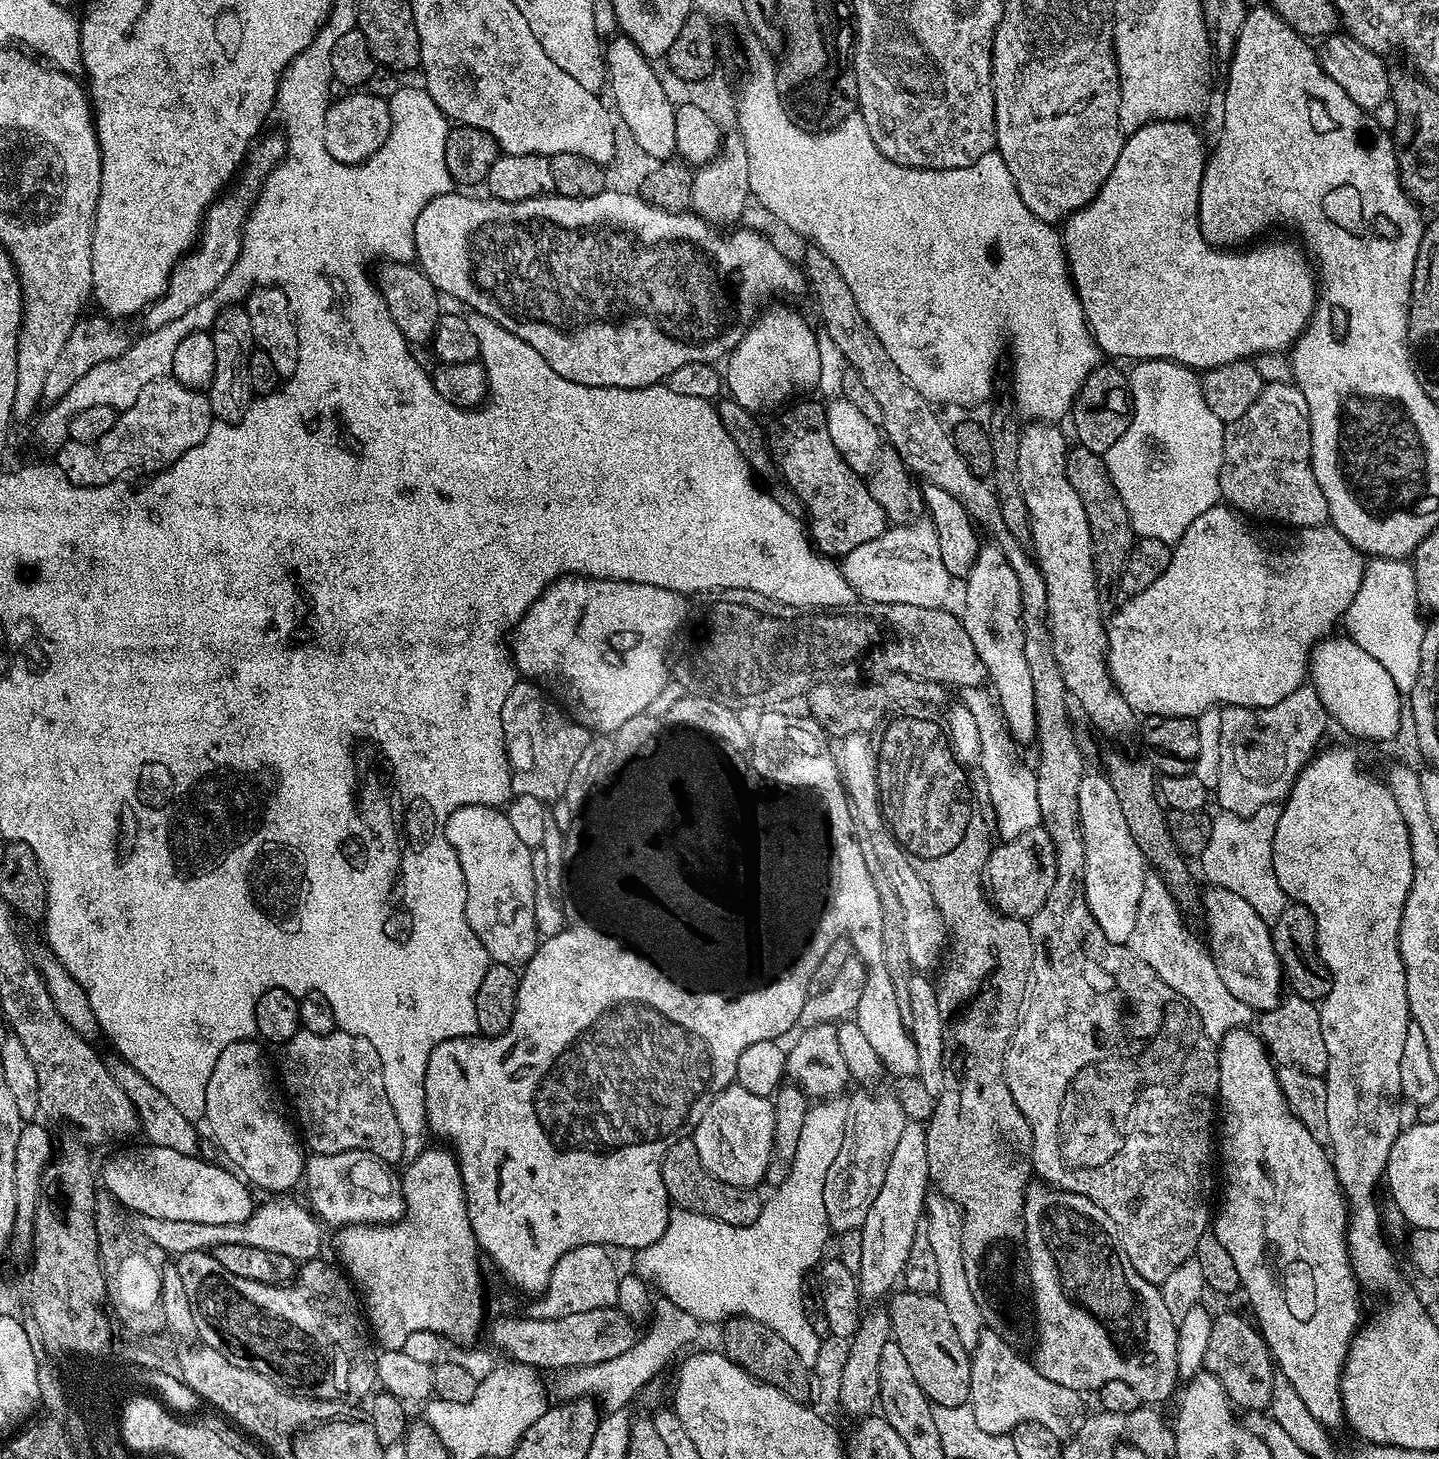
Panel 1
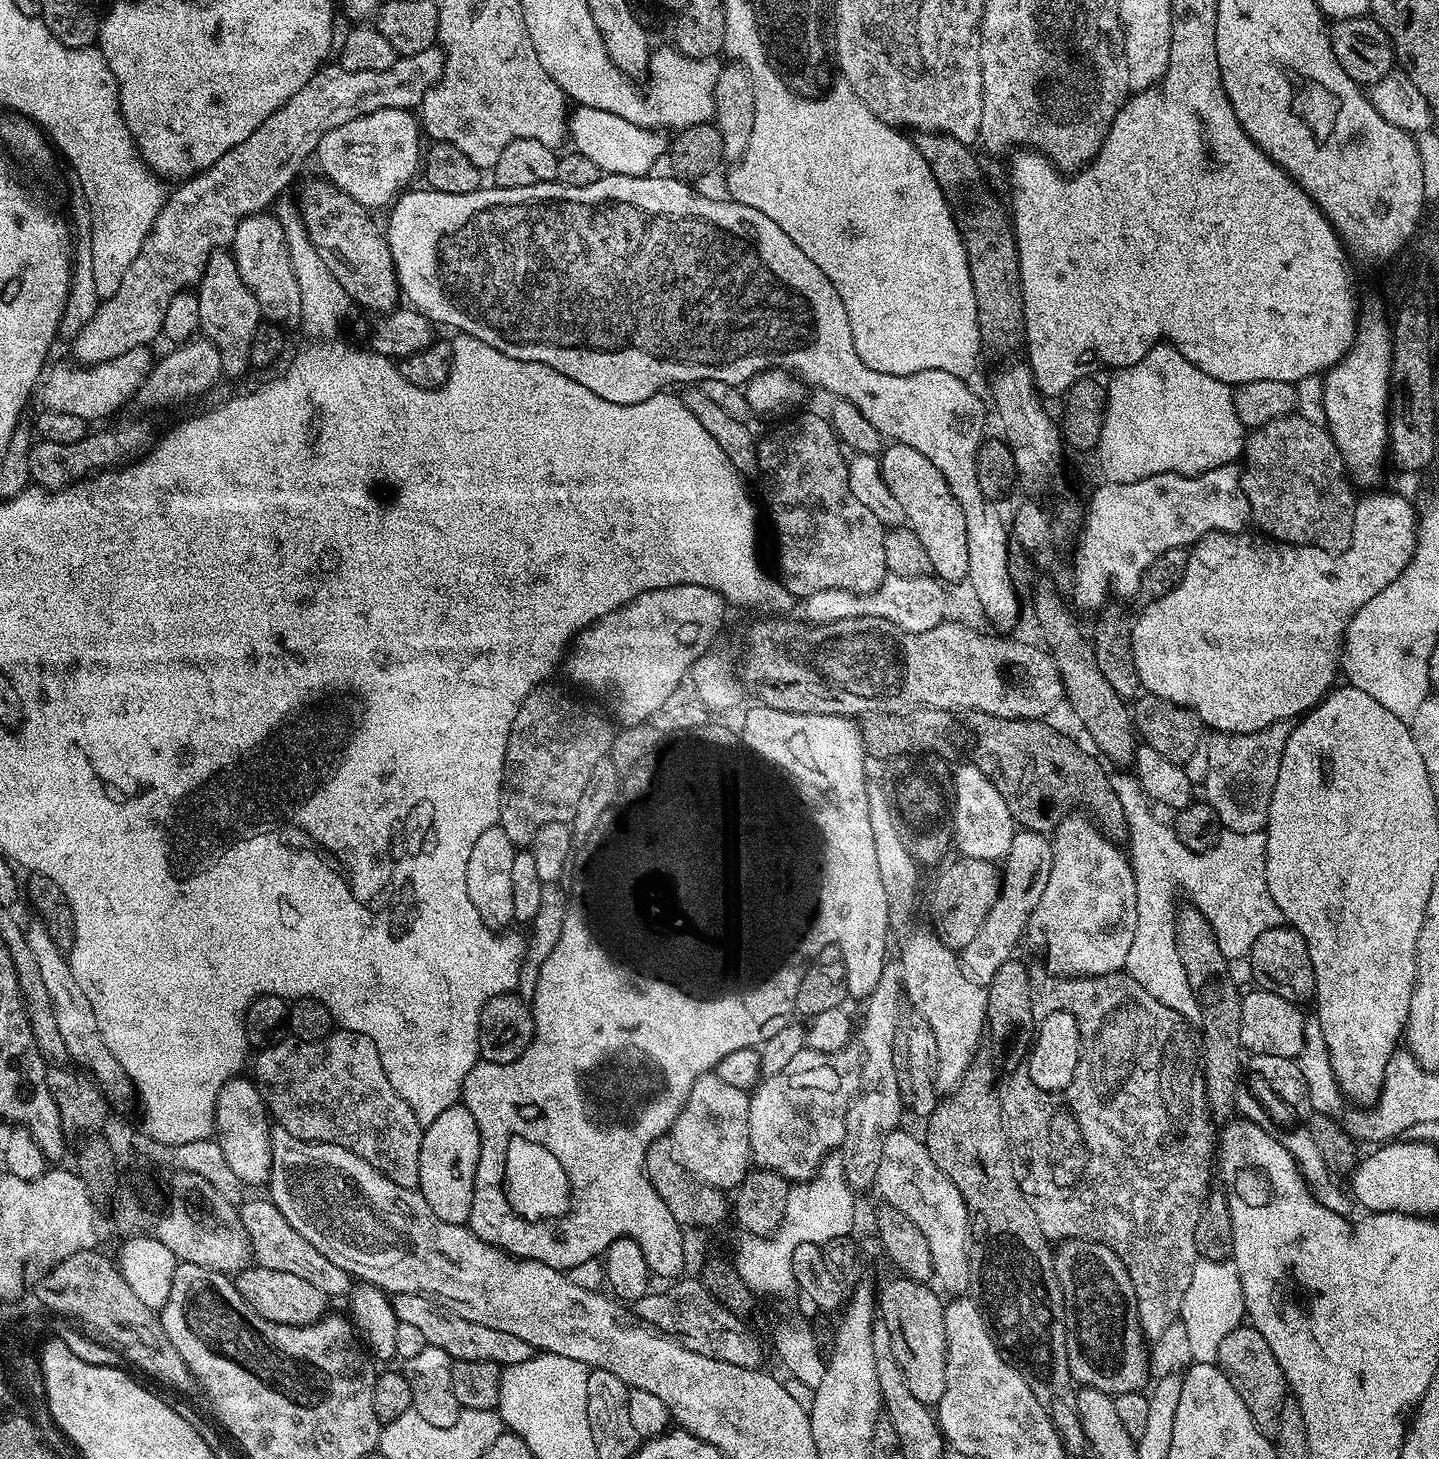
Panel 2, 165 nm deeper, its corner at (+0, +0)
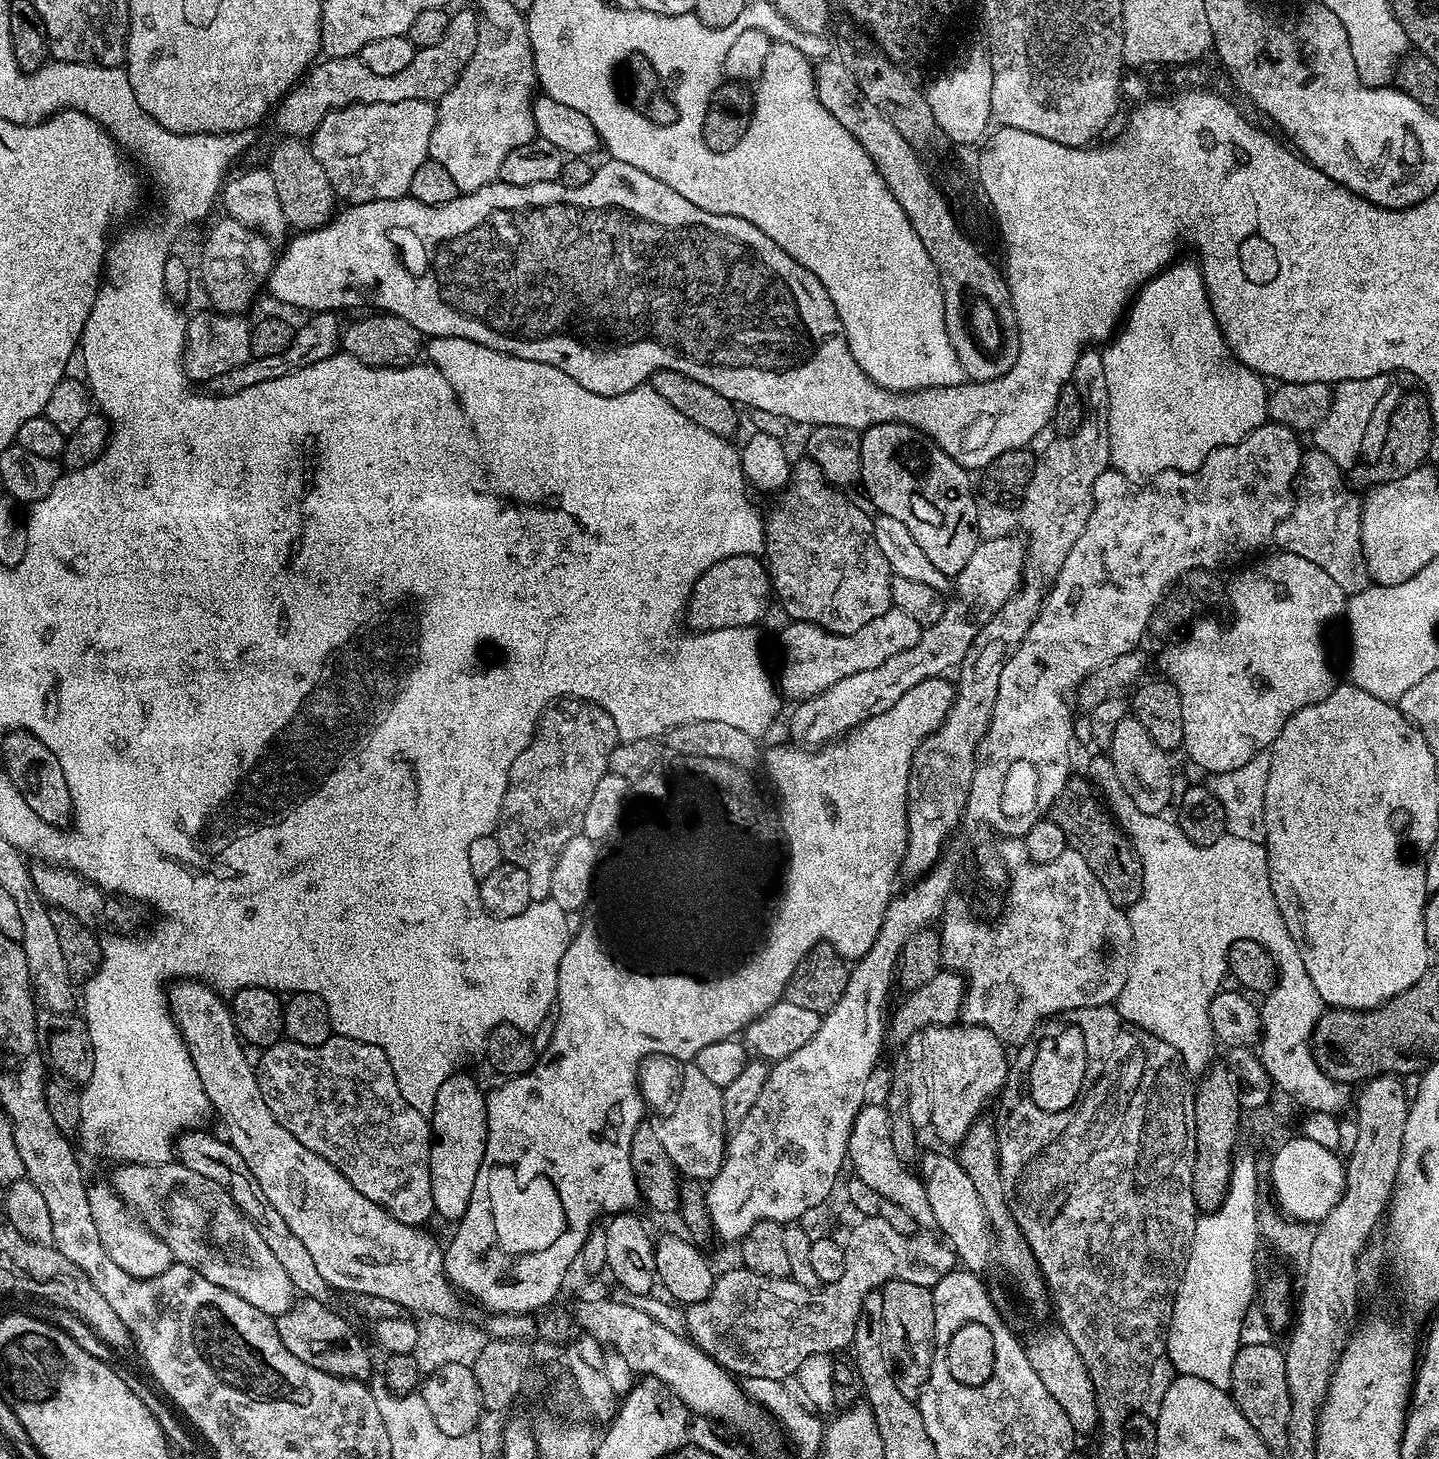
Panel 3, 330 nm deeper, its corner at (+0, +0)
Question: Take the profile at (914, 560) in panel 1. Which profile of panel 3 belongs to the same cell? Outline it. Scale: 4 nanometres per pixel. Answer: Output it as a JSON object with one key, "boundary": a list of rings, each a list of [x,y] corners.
{"boundary":[[[895,606],[886,614],[874,618],[874,622],[866,622],[862,630],[849,636],[837,636],[835,632],[827,632],[809,620],[794,620],[785,625],[780,632],[780,656],[784,659],[784,665],[780,668],[778,688],[792,702],[809,700],[811,696],[822,694],[822,690],[834,686],[834,682],[850,674],[882,666],[886,658],[894,658],[894,654],[914,646],[922,631],[922,625]]]}

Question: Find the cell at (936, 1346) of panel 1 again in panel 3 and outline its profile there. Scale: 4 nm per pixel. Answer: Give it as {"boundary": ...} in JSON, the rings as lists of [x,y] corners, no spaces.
{"boundary":[[[891,1280],[879,1289],[882,1294],[882,1315],[886,1317],[887,1355],[894,1369],[898,1390],[913,1402],[919,1401],[920,1391],[928,1381],[932,1365],[934,1338],[934,1298],[931,1288],[914,1286],[914,1282]]]}

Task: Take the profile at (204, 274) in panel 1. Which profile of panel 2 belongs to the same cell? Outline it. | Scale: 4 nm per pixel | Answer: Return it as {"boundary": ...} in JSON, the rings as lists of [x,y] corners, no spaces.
{"boundary":[[[433,46],[422,50],[413,56],[401,56],[394,62],[394,66],[390,66],[390,70],[358,70],[351,72],[340,67],[339,63],[325,63],[314,74],[314,78],[310,78],[310,82],[306,82],[306,86],[302,86],[302,90],[298,90],[298,94],[294,94],[294,98],[290,98],[278,110],[274,110],[270,114],[270,118],[266,118],[266,122],[262,122],[262,126],[258,126],[258,130],[254,130],[254,134],[250,134],[250,138],[246,138],[246,142],[238,142],[238,146],[234,146],[230,150],[226,150],[226,154],[222,154],[222,158],[218,158],[218,162],[214,162],[205,172],[197,172],[195,176],[185,179],[183,182],[175,185],[176,189],[171,189],[170,195],[165,199],[162,210],[158,214],[158,218],[152,223],[150,234],[144,240],[142,250],[138,250],[138,258],[134,258],[134,262],[130,262],[130,270],[126,270],[126,274],[122,274],[122,282],[118,282],[118,290],[114,290],[114,294],[108,300],[103,301],[91,318],[90,322],[82,328],[75,341],[70,344],[75,363],[81,366],[91,366],[101,364],[102,362],[110,362],[110,358],[122,358],[122,354],[126,354],[126,350],[134,350],[151,345],[155,336],[159,337],[163,330],[163,318],[166,315],[166,308],[170,305],[170,300],[174,298],[177,292],[181,290],[191,289],[193,286],[199,285],[201,277],[204,275],[204,267],[208,264],[208,259],[212,257],[213,252],[219,252],[227,249],[231,245],[238,226],[248,216],[253,216],[255,212],[263,212],[276,200],[276,196],[280,196],[292,183],[296,180],[296,175],[304,168],[304,163],[315,157],[316,147],[322,142],[322,138],[326,134],[330,134],[330,130],[334,130],[334,126],[343,126],[345,122],[354,122],[354,118],[362,118],[366,114],[374,114],[378,110],[386,110],[387,108],[407,108],[409,110],[419,109],[420,104],[426,98],[426,94],[436,85],[442,78],[444,73],[444,49],[439,46]]]}

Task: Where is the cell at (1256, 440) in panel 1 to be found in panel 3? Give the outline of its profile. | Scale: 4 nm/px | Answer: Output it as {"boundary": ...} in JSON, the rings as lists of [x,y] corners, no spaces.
{"boundary":[[[1317,450],[1303,453],[1300,462],[1300,475],[1296,477],[1294,485],[1294,503],[1292,513],[1276,527],[1274,544],[1277,549],[1298,554],[1298,558],[1306,558],[1306,562],[1314,562],[1314,566],[1322,566],[1334,582],[1343,590],[1345,597],[1353,596],[1369,588],[1368,559],[1364,556],[1364,547],[1360,537],[1360,514],[1362,500],[1355,496],[1344,485],[1346,472],[1335,464],[1329,455]]]}

